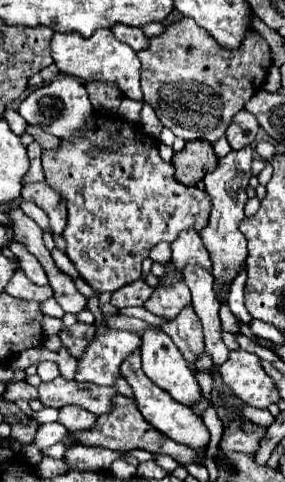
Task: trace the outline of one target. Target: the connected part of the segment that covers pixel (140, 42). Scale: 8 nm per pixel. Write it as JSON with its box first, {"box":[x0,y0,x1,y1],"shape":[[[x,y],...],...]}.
{"box":[111,25,147,51],"shape":[[[115,25],[115,27],[111,27],[111,33],[113,33],[119,41],[127,43],[127,45],[129,45],[131,49],[135,49],[135,51],[141,51],[141,49],[147,47],[147,37],[143,35],[143,31],[141,31],[139,27]]]}

